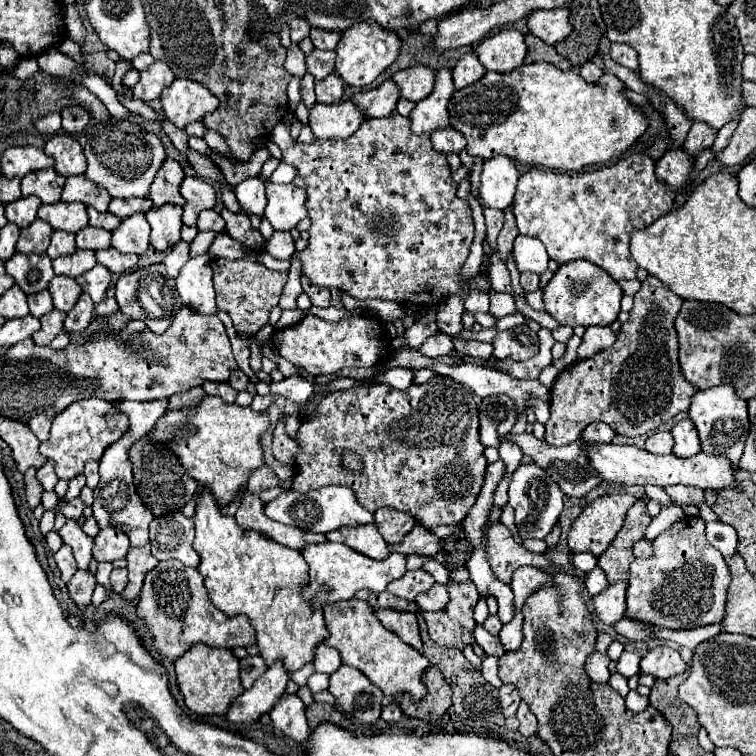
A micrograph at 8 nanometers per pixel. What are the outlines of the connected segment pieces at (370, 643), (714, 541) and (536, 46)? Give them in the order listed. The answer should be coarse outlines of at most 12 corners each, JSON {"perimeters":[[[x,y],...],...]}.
{"perimeters":[[[364,600],[322,608],[342,664],[366,674],[386,696],[426,696],[430,666],[380,626]],[[706,522],[708,542],[730,558],[736,532],[722,522]],[[528,34],[526,64],[548,62],[570,70],[554,46]]]}

